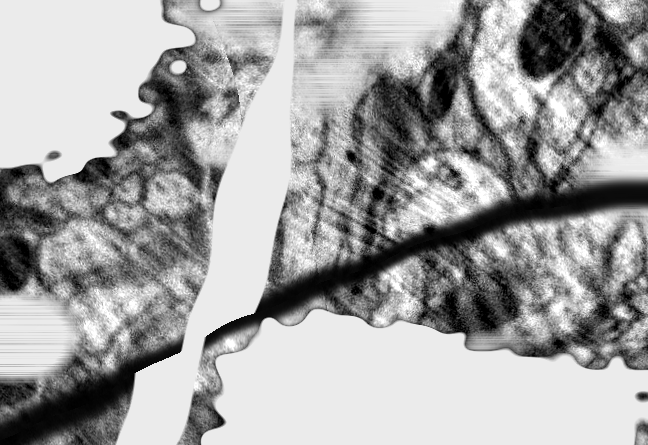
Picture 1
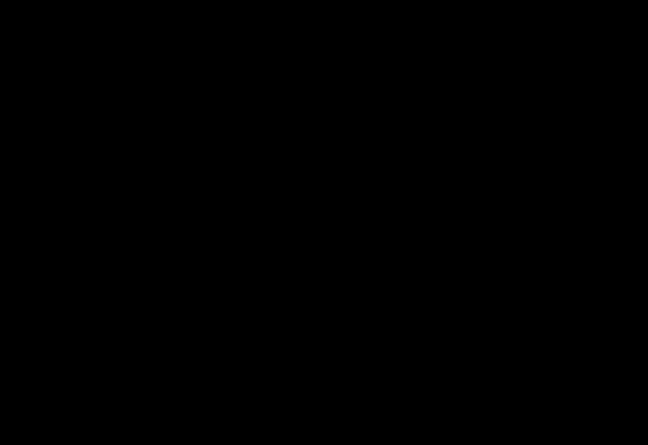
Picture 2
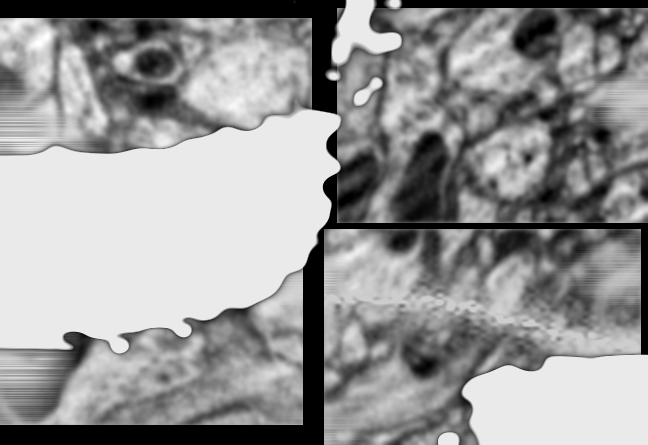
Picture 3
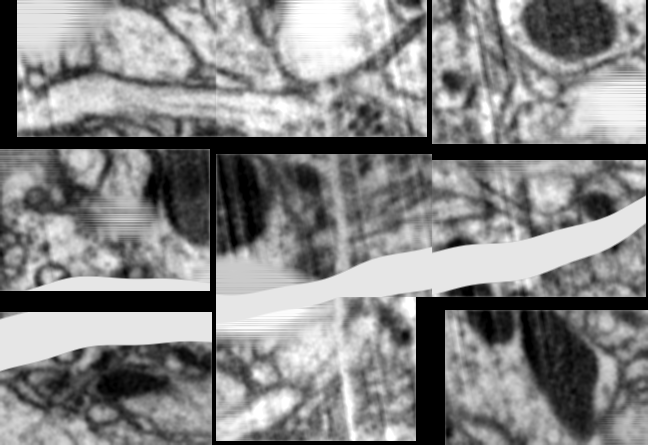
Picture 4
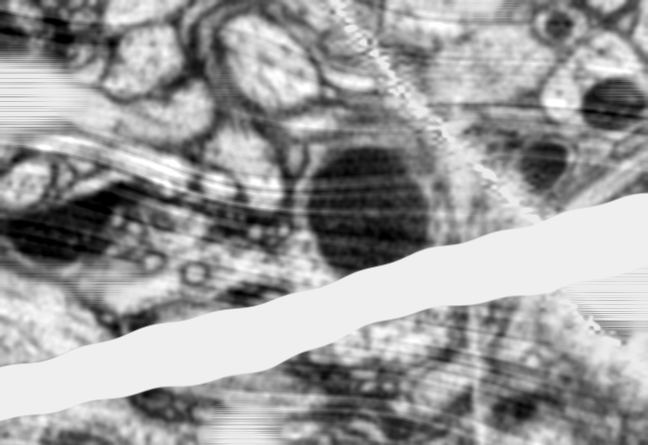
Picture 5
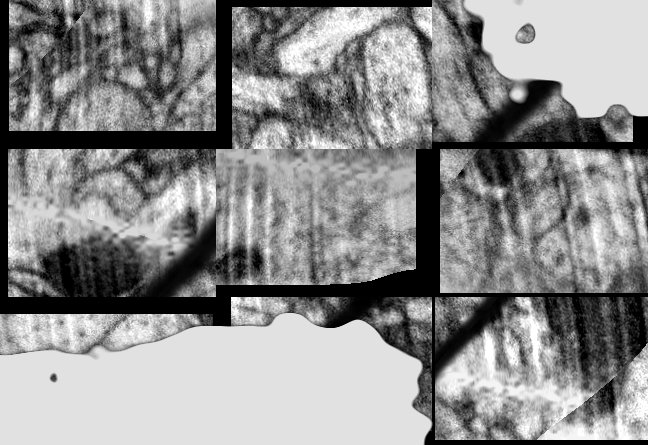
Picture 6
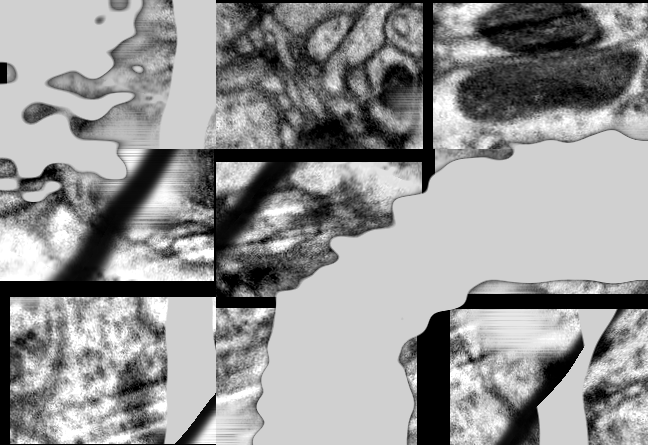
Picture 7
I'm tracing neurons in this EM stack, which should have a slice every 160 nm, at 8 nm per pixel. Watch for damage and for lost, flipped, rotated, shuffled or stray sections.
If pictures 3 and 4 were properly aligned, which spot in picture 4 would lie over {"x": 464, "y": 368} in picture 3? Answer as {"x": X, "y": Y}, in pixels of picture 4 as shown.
{"x": 156, "y": 398}

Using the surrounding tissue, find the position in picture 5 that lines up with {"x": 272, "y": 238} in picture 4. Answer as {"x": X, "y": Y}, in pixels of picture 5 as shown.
{"x": 403, "y": 248}

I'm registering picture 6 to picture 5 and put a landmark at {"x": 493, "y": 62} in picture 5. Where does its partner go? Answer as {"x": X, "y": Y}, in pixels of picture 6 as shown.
{"x": 43, "y": 328}

